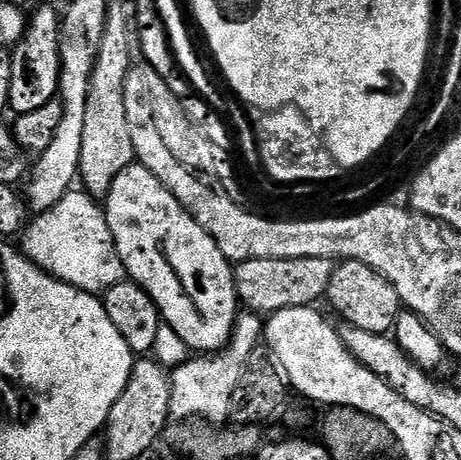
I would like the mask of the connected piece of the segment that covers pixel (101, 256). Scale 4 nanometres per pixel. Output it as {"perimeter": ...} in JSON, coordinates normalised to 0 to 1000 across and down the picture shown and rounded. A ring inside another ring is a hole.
{"perimeter":[[[182,411],[145,415],[126,446],[85,461],[41,513],[39,537],[104,598],[204,643],[236,633],[273,598],[234,496],[228,452]]]}

